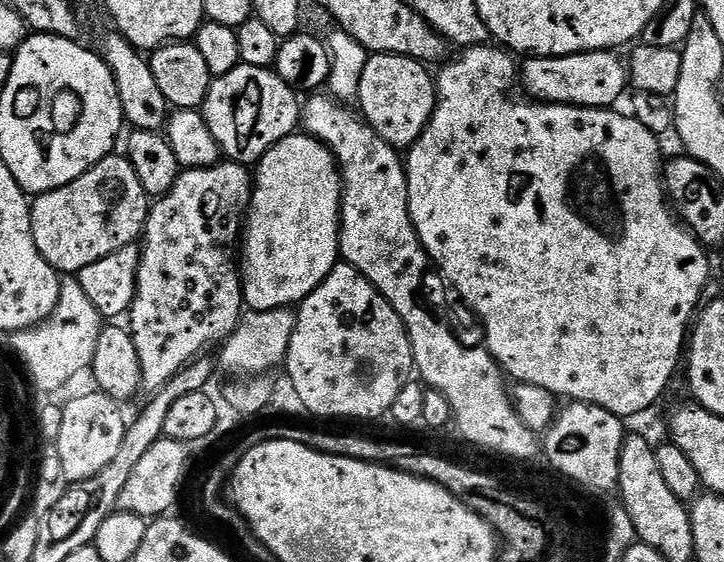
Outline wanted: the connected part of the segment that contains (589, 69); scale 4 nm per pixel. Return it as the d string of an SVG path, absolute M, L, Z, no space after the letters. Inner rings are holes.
M609 50L606 52L579 52L578 54L570 54L569 56L533 56L531 58L525 59L525 64L522 64L522 88L525 88L527 95L531 99L541 103L541 104L569 104L575 108L612 108L620 100L620 95L624 91L629 91L630 88L630 73L628 71L628 65L626 63L625 57L620 57L621 53L616 50Z

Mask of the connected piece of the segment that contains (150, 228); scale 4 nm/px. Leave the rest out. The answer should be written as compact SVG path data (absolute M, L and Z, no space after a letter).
M221 162L212 168L181 171L171 190L151 205L140 248L136 297L126 313L126 327L134 338L138 362L142 362L145 393L161 392L203 353L200 351L207 344L223 345L238 326L246 308L238 267L238 245L242 240L242 221L252 202L253 187L253 173L245 165Z

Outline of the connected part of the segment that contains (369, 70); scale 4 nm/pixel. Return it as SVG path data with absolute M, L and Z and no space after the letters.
M389 52L369 55L356 91L359 115L367 120L384 141L394 149L407 150L426 130L436 109L436 81L419 60L392 56Z

